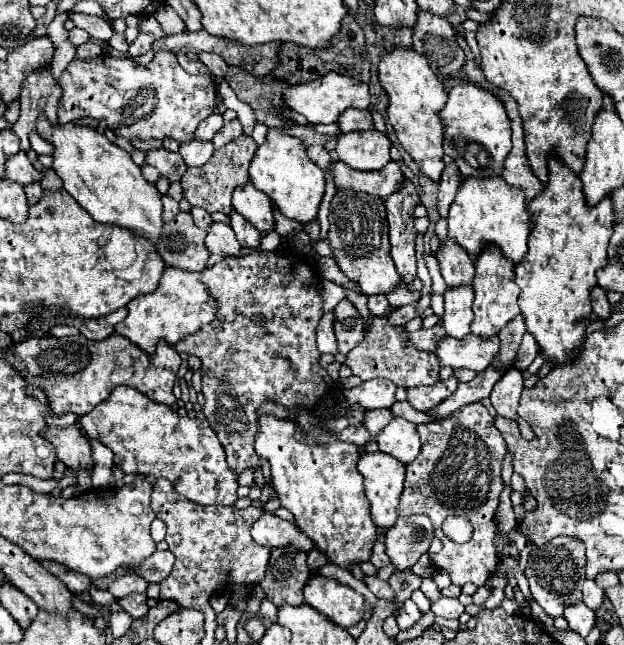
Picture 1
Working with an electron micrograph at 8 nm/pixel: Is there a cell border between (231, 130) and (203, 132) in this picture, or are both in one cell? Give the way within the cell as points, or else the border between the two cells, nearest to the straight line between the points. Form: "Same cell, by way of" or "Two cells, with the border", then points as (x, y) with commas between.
Two cells, with the border (211, 141), (213, 140), (213, 137), (216, 135), (216, 132), (218, 132), (218, 130), (224, 125), (224, 122)

